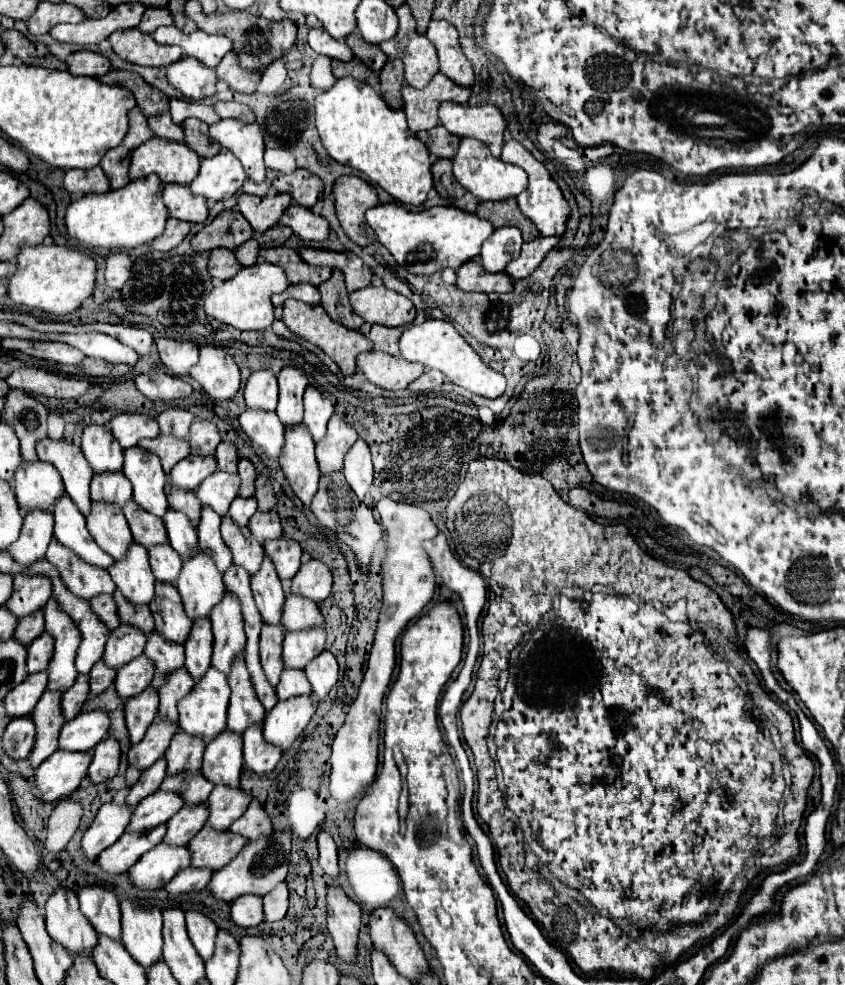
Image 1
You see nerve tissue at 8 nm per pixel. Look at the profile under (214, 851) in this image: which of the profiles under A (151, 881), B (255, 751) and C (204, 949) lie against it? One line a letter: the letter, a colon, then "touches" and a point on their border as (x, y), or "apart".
A: touches (191, 854)
B: apart
C: apart

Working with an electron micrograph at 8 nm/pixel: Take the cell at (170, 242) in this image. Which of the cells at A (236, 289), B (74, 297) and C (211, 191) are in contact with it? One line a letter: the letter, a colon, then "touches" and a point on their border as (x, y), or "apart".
A: apart
B: apart
C: apart

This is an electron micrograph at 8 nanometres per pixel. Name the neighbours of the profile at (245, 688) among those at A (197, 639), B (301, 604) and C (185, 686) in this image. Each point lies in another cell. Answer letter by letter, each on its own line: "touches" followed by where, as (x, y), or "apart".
A: apart
B: apart
C: apart

